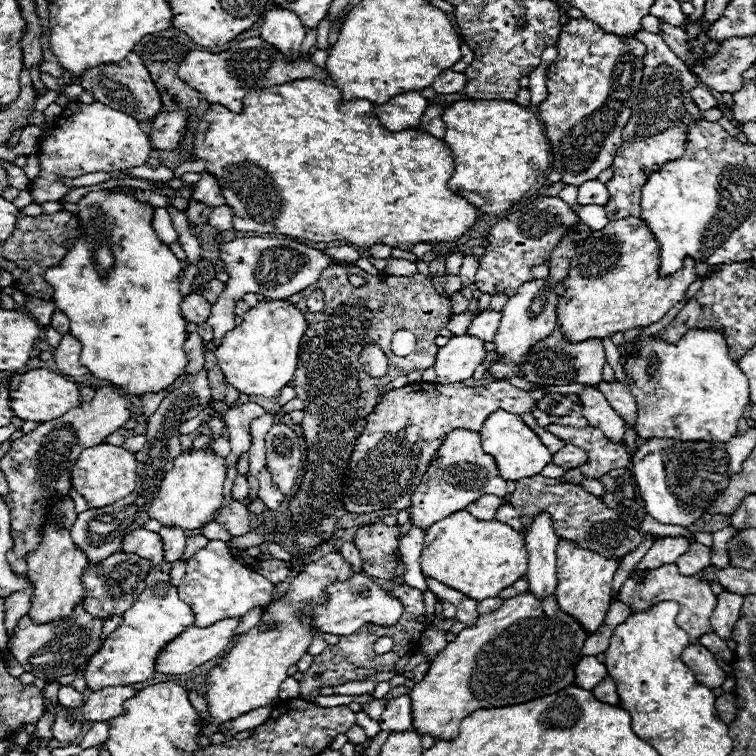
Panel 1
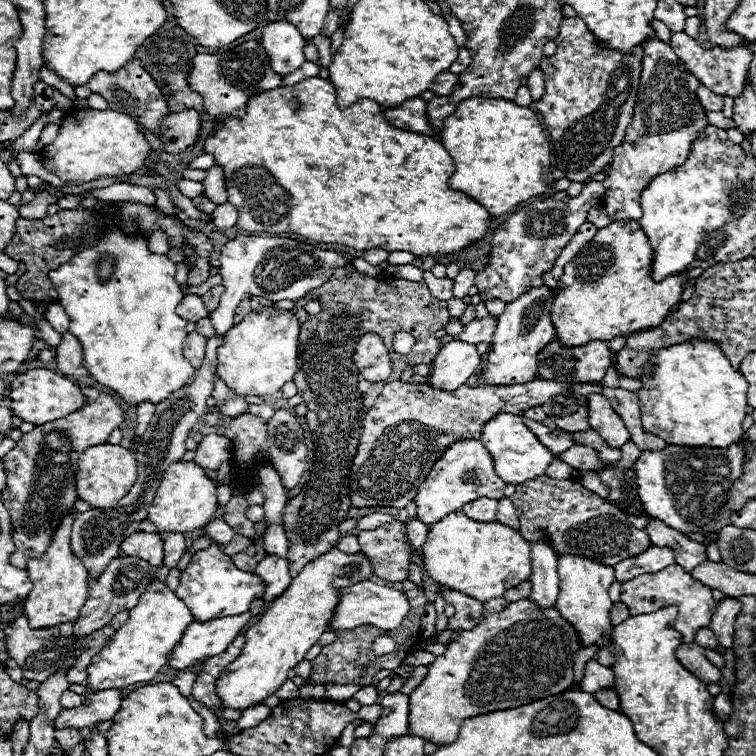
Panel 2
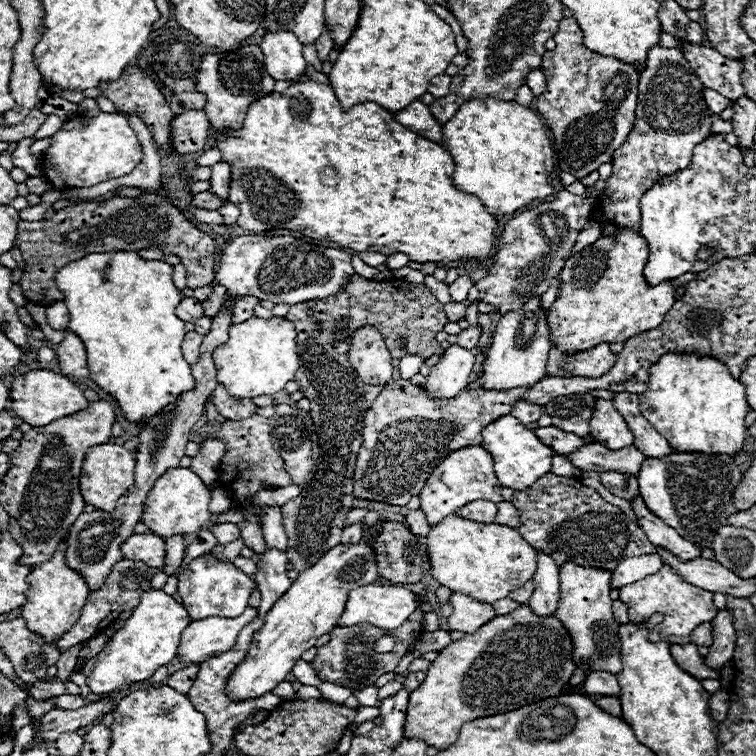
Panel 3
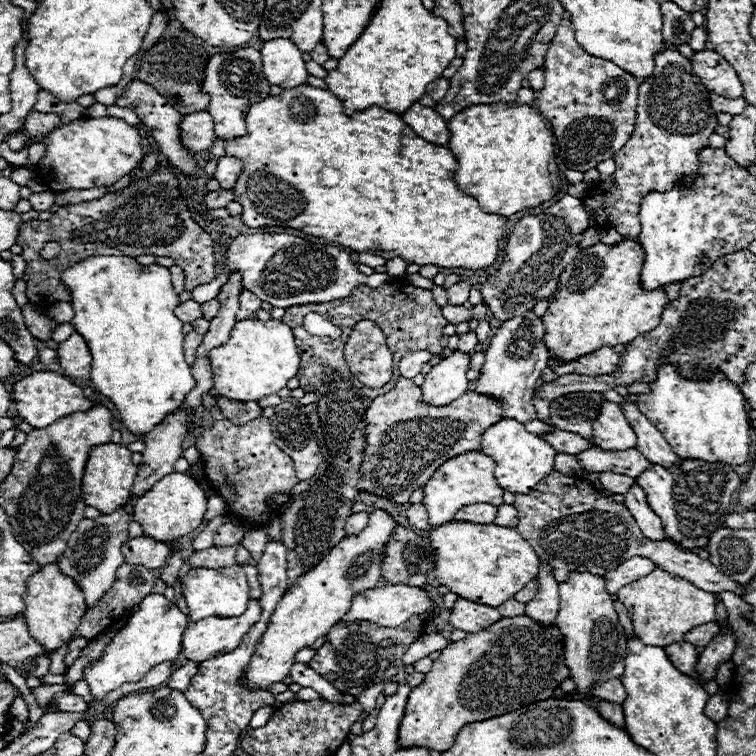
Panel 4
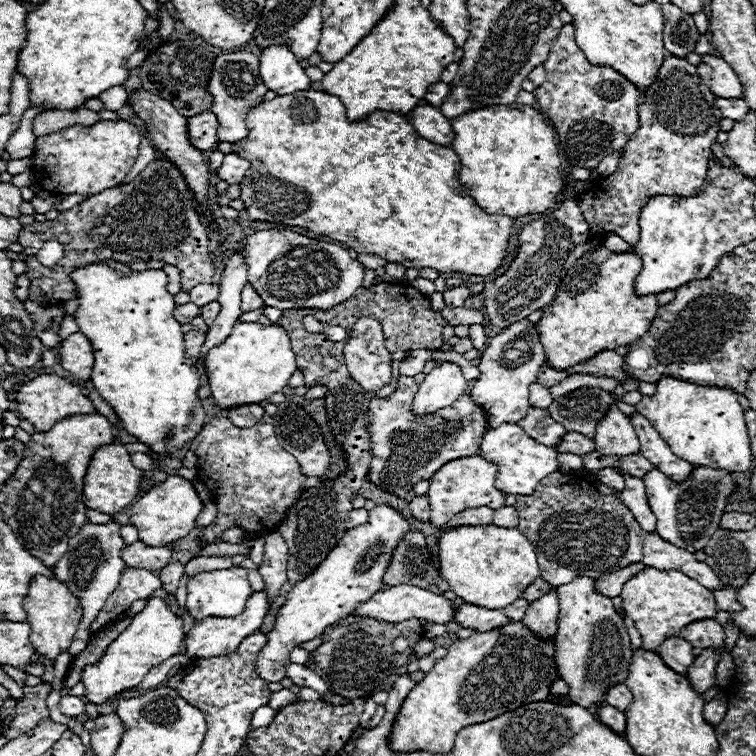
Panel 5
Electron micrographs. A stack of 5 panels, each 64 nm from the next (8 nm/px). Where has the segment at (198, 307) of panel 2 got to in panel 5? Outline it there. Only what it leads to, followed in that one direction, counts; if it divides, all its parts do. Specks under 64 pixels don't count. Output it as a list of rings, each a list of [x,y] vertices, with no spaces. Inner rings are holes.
[[[192,302],[188,304],[182,304],[182,306],[176,306],[174,308],[174,318],[180,322],[180,324],[188,324],[192,318],[196,318],[200,314],[200,308]]]

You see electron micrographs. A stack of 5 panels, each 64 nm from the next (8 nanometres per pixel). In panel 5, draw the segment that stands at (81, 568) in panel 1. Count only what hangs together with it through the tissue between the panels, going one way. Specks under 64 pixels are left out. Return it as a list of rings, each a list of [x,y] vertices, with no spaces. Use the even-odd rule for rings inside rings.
[[[38,576],[30,584],[30,592],[24,598],[24,610],[28,614],[28,624],[32,626],[30,642],[36,650],[36,654],[48,658],[52,664],[58,658],[58,654],[66,652],[72,644],[72,636],[78,630],[78,624],[82,620],[82,608],[78,606],[78,598],[70,594],[70,590],[58,582],[56,578],[44,578]]]

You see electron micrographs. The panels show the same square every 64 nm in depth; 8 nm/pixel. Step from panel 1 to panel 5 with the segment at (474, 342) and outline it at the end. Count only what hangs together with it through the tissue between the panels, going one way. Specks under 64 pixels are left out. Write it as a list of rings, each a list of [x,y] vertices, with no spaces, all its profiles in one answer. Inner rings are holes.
[[[444,362],[436,366],[426,380],[420,384],[418,394],[412,402],[412,414],[422,418],[426,414],[434,414],[440,408],[452,406],[468,388],[468,380],[464,378],[460,366],[452,362]]]

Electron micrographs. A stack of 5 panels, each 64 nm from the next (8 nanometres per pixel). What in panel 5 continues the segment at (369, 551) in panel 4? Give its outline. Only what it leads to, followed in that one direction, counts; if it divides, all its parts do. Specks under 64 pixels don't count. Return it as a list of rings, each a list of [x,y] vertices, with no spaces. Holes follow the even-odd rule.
[[[386,504],[374,506],[370,510],[370,516],[368,516],[368,522],[366,524],[356,526],[352,530],[346,530],[344,538],[326,556],[326,560],[322,562],[322,566],[318,566],[318,570],[314,570],[314,574],[310,574],[308,578],[304,578],[302,582],[298,582],[298,586],[294,586],[294,590],[290,590],[290,594],[286,596],[286,602],[284,602],[280,614],[278,614],[276,626],[268,634],[268,644],[264,646],[264,650],[262,650],[260,658],[258,658],[258,674],[260,674],[260,678],[264,678],[266,682],[280,682],[282,678],[286,678],[286,668],[290,666],[288,652],[294,646],[320,636],[326,626],[336,624],[344,616],[350,616],[356,610],[358,604],[368,602],[378,590],[382,590],[382,578],[384,578],[384,574],[386,574],[386,570],[390,566],[392,554],[394,554],[398,542],[402,540],[402,536],[408,530],[412,530],[410,522],[398,510],[394,510],[392,506],[386,506]]]

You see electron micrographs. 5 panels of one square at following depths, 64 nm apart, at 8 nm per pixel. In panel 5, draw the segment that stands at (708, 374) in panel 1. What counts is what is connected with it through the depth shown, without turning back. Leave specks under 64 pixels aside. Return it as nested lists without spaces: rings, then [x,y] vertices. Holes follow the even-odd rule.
[[[662,378],[658,384],[658,390],[654,396],[644,396],[636,410],[650,420],[650,424],[658,430],[662,440],[674,450],[678,458],[686,458],[690,464],[696,466],[710,466],[716,470],[728,470],[728,472],[746,472],[752,466],[752,452],[750,452],[750,438],[748,428],[744,422],[744,408],[738,404],[738,394],[726,388],[710,388],[710,386],[698,386],[692,382],[682,382],[674,378]]]

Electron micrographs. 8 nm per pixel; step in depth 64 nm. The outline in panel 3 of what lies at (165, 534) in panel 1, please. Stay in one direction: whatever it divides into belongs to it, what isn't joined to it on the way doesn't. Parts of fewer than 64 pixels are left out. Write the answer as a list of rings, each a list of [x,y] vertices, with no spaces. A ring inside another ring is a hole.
[[[174,536],[174,538],[166,538],[166,564],[164,564],[164,572],[168,576],[176,574],[182,560],[184,560],[184,538],[182,536]]]

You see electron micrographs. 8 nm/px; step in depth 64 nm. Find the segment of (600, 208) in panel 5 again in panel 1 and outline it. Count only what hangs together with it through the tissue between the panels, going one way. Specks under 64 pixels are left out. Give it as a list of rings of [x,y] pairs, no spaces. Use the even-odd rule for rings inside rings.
[[[642,30],[636,34],[636,38],[646,44],[648,54],[644,58],[644,76],[640,92],[632,106],[632,118],[624,126],[624,144],[616,150],[614,164],[610,166],[614,176],[606,182],[610,194],[606,214],[610,220],[640,216],[640,188],[646,184],[648,176],[662,170],[666,162],[684,156],[686,130],[702,118],[702,112],[690,96],[690,88],[698,86],[696,76],[664,44],[658,34]]]

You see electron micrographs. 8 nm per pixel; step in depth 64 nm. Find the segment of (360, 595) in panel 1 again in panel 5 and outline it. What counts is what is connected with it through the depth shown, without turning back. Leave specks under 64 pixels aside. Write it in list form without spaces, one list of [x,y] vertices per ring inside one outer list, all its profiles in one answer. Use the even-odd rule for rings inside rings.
[[[398,584],[398,586],[380,590],[378,594],[374,594],[374,598],[370,598],[370,602],[358,606],[358,610],[354,614],[356,616],[372,616],[382,622],[404,622],[410,618],[418,618],[418,620],[428,620],[428,622],[438,622],[438,624],[450,624],[450,622],[454,622],[456,612],[458,612],[456,602],[444,598],[442,594],[434,594],[430,590],[410,586],[410,584]]]

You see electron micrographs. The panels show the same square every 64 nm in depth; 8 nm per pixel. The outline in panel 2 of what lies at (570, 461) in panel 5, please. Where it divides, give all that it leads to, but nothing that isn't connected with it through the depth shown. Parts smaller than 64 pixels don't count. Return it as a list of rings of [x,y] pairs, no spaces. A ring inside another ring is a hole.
[[[556,458],[556,460],[550,464],[550,470],[546,470],[546,476],[558,478],[558,480],[566,480],[566,478],[574,478],[576,472],[578,472],[578,470],[574,470],[572,466],[568,466],[566,462],[562,462],[562,460]]]

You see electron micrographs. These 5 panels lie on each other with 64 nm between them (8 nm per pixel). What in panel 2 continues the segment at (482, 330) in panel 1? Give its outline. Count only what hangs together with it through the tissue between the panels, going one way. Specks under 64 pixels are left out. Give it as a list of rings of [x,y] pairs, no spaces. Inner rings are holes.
[[[488,316],[484,320],[472,320],[468,326],[464,326],[464,330],[462,330],[462,334],[458,338],[462,342],[468,342],[468,344],[490,342],[494,330],[496,330],[496,318]]]

